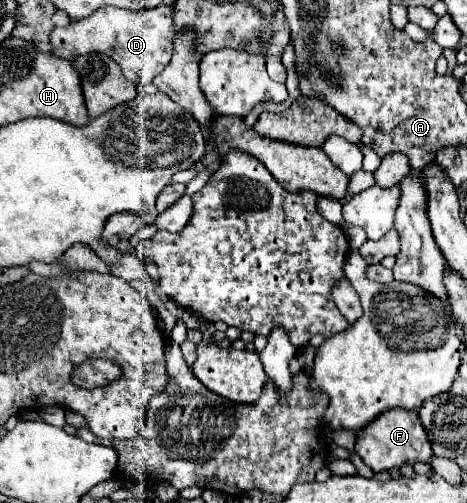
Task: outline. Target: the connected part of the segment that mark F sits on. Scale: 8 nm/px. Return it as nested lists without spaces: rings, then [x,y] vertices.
[[[383,411],[383,415],[375,419],[375,423],[367,425],[367,431],[359,431],[355,441],[355,453],[375,473],[389,471],[393,467],[399,467],[401,463],[413,465],[433,455],[431,445],[427,443],[427,433],[423,431],[423,425],[419,423],[417,411]]]

